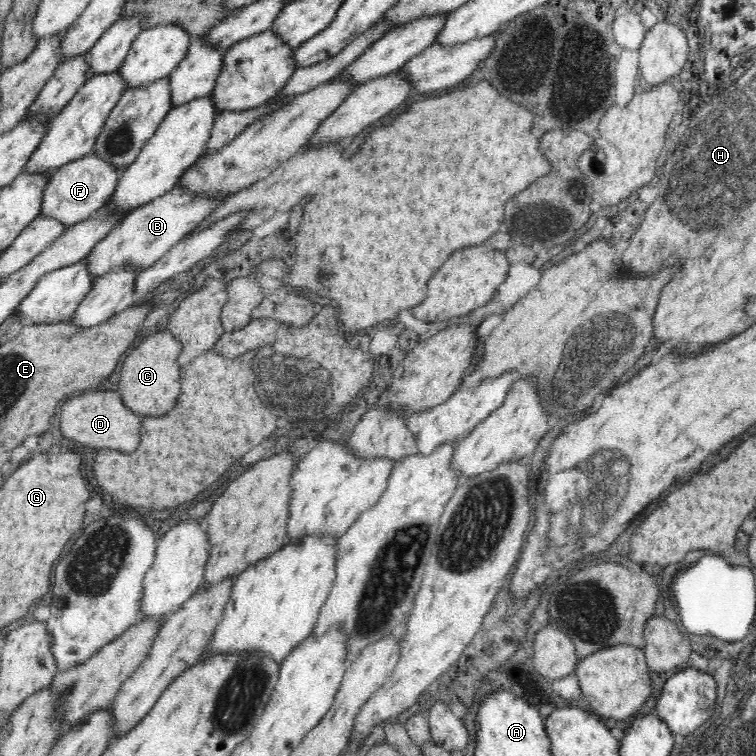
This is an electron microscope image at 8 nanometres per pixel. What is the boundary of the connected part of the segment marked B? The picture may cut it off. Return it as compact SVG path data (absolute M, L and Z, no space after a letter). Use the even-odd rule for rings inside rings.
M175 186L156 201L132 211L109 230L85 256L85 268L95 277L103 277L118 269L141 270L150 268L175 244L192 233L195 228L226 198L189 199L183 190Z

